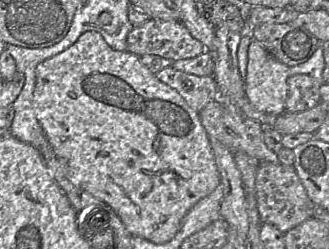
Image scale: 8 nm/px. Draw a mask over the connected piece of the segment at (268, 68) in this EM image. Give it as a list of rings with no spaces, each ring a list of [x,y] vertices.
[[[256,40],[250,43],[247,56],[246,97],[256,110],[281,115],[285,112],[289,66],[278,61]]]

